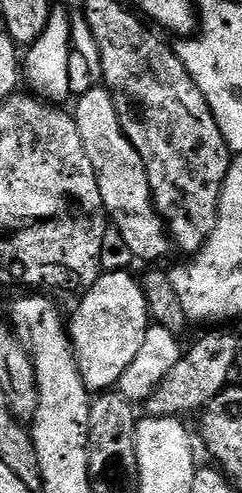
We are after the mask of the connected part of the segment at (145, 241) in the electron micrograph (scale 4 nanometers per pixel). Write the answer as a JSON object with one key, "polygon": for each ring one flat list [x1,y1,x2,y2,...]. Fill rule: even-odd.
{"polygon":[[95,85,88,93,77,96,75,107,72,107,74,116,74,126,80,133,80,141,84,158,91,167,94,168,94,178,98,180,102,205,106,209,107,216,118,226,118,235,122,238,122,243,138,259,162,259,169,251,172,251,172,240,170,233,166,229,166,224,158,216,158,210,154,208,154,198,148,185,148,173,140,153,128,141,128,137,123,134,118,110,114,104,114,99,110,96,109,90,105,86]]}

